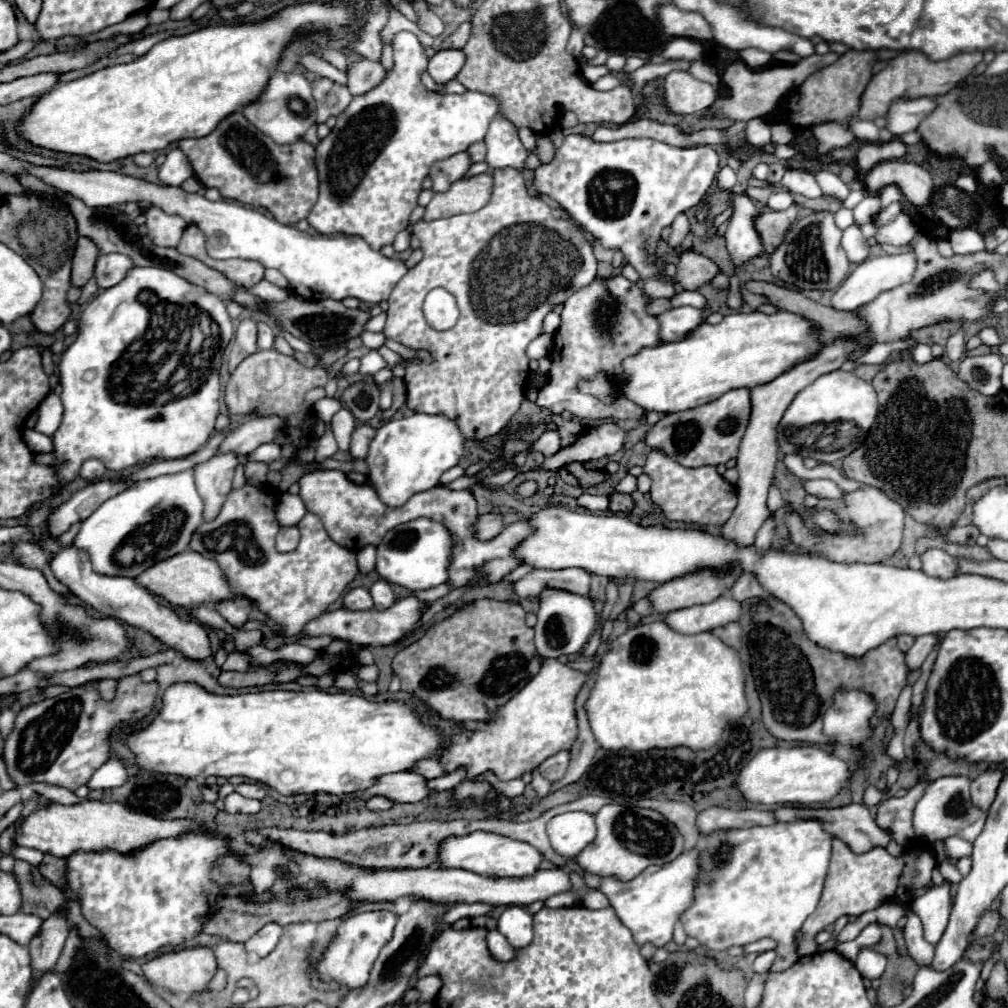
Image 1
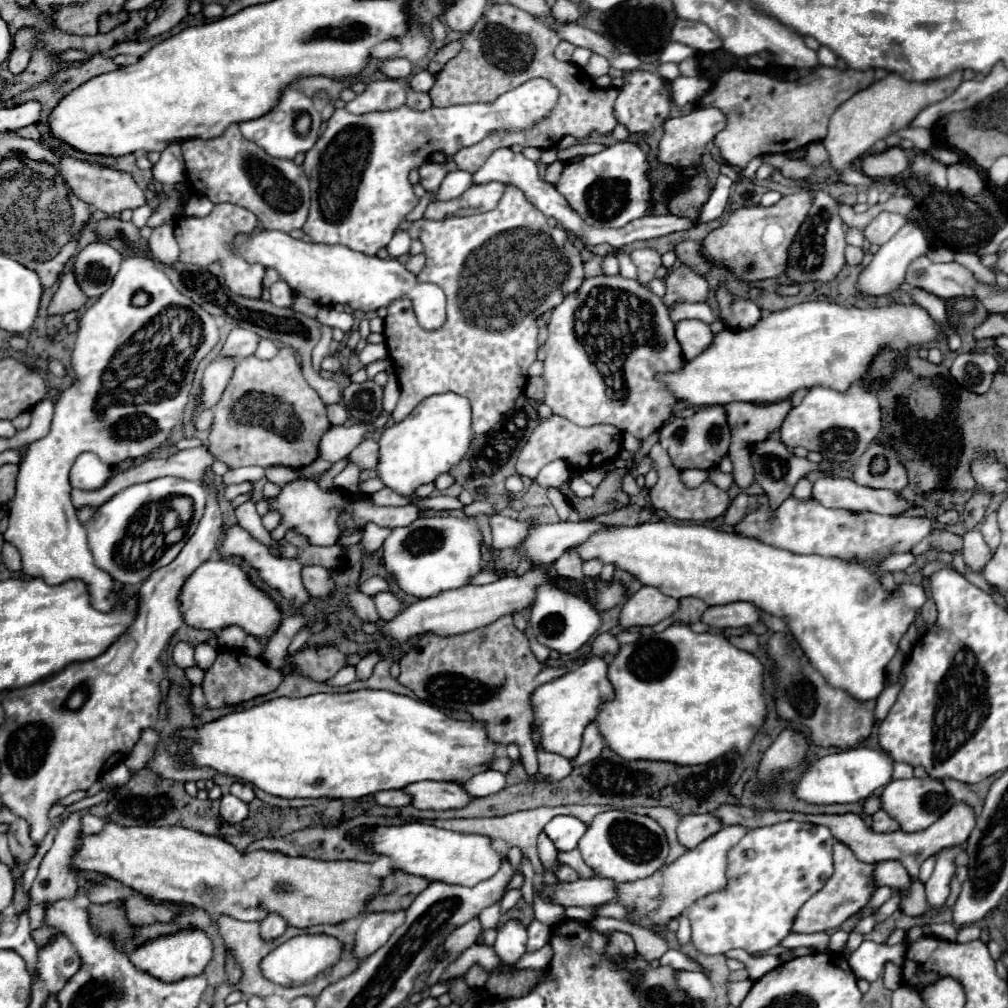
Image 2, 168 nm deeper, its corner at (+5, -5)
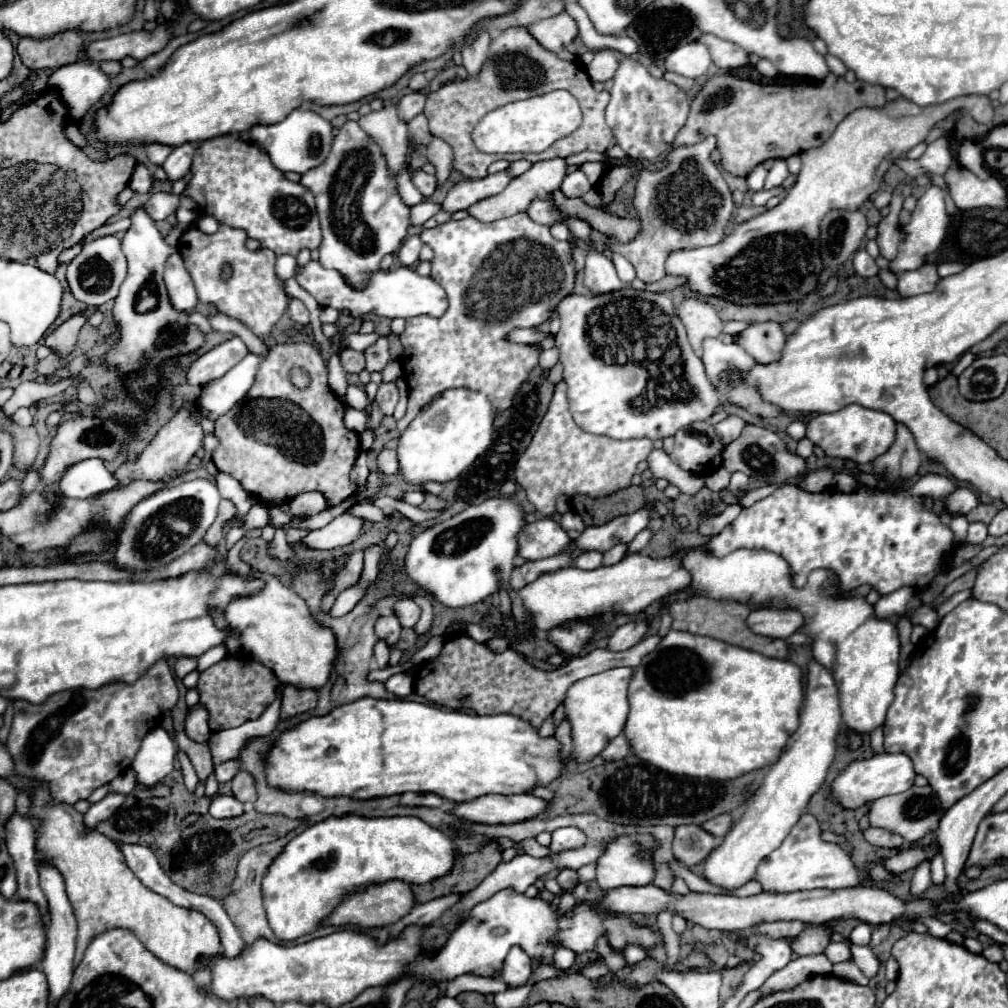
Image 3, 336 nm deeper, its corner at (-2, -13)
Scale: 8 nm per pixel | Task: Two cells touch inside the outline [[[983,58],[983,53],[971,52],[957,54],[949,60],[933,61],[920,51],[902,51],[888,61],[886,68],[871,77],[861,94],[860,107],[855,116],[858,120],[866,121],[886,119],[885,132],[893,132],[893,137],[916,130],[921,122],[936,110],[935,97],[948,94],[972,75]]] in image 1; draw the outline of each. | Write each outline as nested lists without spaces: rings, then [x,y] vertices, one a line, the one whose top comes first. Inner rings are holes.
[[[902,51],[898,56],[888,61],[886,68],[871,77],[871,81],[861,94],[860,107],[856,112],[858,120],[875,121],[876,118],[886,119],[889,107],[899,99],[914,99],[935,97],[948,94],[959,83],[975,72],[976,67],[984,58],[981,52],[961,53],[949,60],[929,60],[920,51]]]
[[[929,97],[899,99],[889,107],[885,132],[893,132],[891,136],[898,137],[916,130],[921,122],[936,110],[936,107],[935,100]]]

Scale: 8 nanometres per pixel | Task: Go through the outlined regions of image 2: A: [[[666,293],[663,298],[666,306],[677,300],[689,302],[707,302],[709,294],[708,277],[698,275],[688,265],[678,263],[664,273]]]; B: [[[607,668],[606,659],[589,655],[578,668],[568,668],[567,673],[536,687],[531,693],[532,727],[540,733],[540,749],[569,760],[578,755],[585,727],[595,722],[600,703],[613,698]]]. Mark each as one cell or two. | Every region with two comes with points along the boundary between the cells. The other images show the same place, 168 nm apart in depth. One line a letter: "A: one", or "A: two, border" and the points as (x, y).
A: one
B: one

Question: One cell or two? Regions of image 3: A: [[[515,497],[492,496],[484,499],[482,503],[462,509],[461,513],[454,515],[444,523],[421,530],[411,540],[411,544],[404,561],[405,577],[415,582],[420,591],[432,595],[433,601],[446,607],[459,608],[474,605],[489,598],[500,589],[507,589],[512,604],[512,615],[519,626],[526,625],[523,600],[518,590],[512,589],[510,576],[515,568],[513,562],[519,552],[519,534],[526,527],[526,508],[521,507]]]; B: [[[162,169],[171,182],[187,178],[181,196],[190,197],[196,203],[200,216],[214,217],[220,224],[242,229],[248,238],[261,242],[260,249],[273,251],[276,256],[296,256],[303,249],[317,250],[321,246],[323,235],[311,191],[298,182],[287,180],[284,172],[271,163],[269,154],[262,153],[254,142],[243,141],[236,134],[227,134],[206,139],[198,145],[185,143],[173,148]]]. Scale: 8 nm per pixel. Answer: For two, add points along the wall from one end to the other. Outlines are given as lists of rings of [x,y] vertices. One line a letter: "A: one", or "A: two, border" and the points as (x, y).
A: one
B: two, border (197, 145), (191, 159), (188, 177)

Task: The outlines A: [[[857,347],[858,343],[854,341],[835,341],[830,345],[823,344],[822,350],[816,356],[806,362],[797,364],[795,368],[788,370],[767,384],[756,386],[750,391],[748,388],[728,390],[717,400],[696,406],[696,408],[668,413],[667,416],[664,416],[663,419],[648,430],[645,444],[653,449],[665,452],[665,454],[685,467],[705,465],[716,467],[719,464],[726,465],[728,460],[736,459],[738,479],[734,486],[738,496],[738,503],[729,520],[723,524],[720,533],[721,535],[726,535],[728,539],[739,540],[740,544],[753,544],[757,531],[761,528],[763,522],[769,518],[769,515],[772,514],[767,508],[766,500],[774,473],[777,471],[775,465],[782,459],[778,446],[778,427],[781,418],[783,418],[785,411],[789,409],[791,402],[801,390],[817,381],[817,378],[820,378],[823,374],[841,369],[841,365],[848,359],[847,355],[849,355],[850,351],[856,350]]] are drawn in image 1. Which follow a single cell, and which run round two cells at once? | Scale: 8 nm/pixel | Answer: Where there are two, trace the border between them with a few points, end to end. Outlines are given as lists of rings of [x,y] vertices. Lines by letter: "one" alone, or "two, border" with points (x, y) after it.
A: two, border (750, 391), (749, 417), (737, 447), (736, 458)

